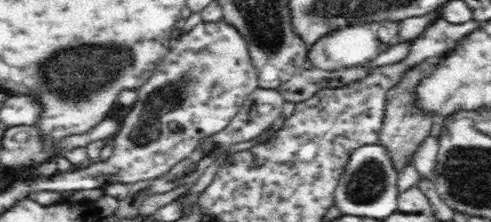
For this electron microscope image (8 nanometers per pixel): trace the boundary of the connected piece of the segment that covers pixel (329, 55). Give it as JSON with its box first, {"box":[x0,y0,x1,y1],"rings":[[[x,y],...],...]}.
{"box":[306,22,398,71],"rings":[[[372,22],[365,27],[362,26],[346,26],[339,30],[334,30],[329,34],[318,38],[312,46],[307,48],[306,62],[310,62],[314,68],[326,71],[335,71],[342,68],[359,67],[372,61],[377,55],[385,50],[376,48],[376,35],[382,42],[390,42],[391,45],[398,43],[397,22],[382,22],[380,24]]]}

